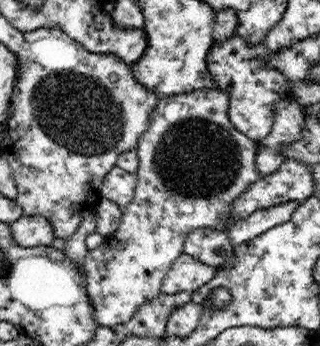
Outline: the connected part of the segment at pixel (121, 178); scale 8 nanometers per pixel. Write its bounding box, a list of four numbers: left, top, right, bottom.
[99,165,137,209]

